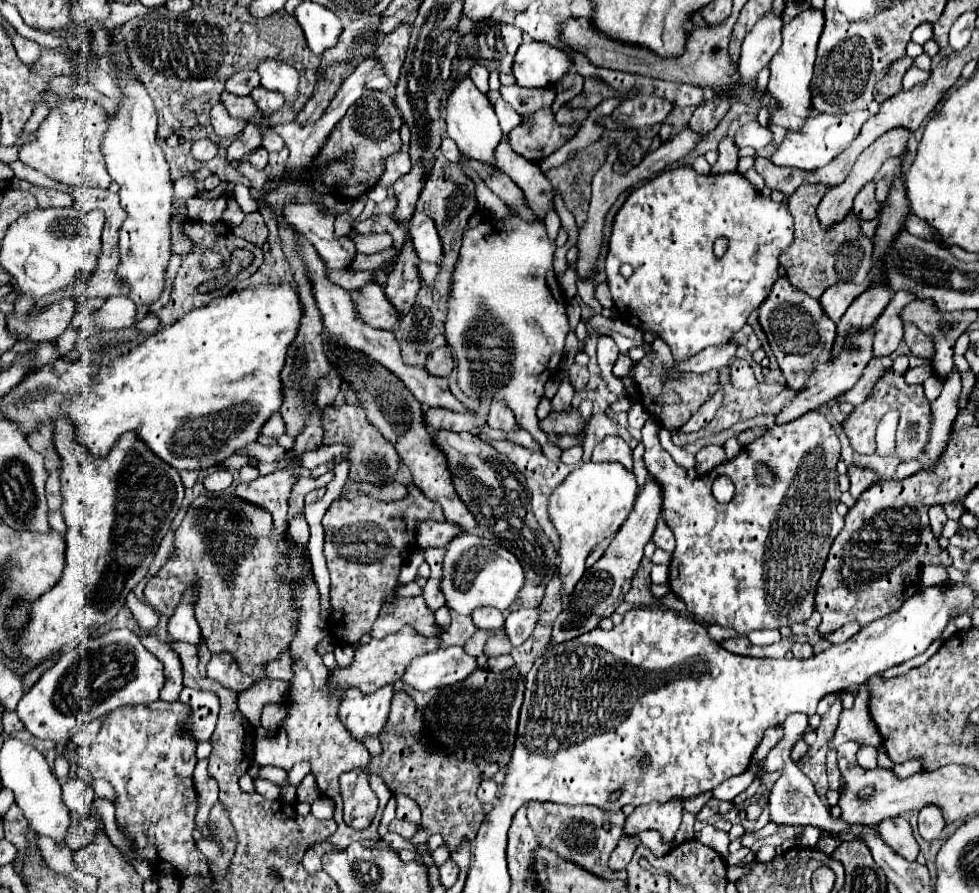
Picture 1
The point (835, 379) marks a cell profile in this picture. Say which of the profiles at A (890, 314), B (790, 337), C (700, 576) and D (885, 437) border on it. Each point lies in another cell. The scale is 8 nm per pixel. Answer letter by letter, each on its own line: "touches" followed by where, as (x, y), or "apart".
A: touches (872, 342)
B: touches (810, 373)
C: touches (796, 418)
D: apart

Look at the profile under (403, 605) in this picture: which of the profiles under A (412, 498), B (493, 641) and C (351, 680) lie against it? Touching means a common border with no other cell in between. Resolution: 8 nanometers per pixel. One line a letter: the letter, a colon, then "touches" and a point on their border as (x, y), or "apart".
A: touches (376, 619)
B: apart
C: touches (403, 627)

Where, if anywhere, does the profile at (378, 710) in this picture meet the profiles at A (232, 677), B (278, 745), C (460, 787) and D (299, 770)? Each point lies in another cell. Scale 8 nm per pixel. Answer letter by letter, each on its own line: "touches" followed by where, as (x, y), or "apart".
A: apart
B: touches (344, 725)
C: touches (387, 715)
D: apart

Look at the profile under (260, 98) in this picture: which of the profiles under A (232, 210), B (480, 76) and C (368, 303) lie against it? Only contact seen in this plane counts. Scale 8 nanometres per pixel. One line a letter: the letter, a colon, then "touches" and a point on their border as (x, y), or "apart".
A: apart
B: apart
C: apart

